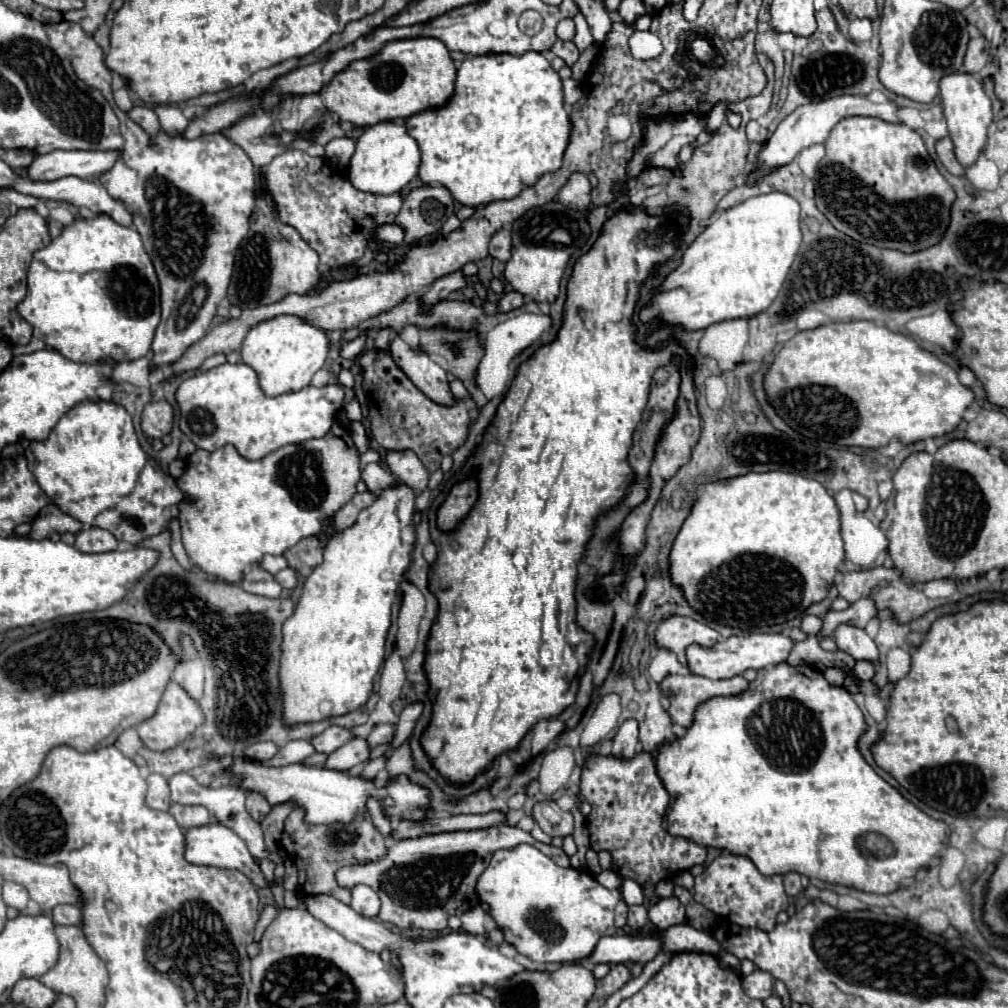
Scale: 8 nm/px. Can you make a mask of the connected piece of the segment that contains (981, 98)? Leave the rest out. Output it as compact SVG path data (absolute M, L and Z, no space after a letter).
M949 74L941 80L941 100L943 100L943 116L949 128L949 138L955 146L955 158L963 168L969 168L977 162L981 150L987 142L987 130L991 126L991 100L985 96L983 82L975 74Z

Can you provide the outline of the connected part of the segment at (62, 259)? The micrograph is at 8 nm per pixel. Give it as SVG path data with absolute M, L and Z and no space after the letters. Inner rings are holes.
M107 214L75 218L49 246L33 254L27 280L27 296L17 306L17 312L33 326L33 336L41 338L49 348L67 354L67 358L79 364L103 358L129 362L149 354L155 328L161 320L159 282L135 228L121 226Z

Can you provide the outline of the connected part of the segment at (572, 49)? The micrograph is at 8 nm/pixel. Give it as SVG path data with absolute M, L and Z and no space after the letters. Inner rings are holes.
M557 40L555 44L553 44L553 54L555 56L559 56L559 58L563 58L565 62L567 62L567 66L573 66L575 62L577 62L577 58L579 58L579 50L577 50L577 46L573 44L573 42L563 42L563 40Z

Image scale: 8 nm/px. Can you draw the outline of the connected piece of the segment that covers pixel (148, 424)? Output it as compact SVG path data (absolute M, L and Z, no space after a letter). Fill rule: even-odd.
M149 402L143 410L143 420L141 420L141 430L147 438L163 438L171 432L173 426L173 408L165 402Z

